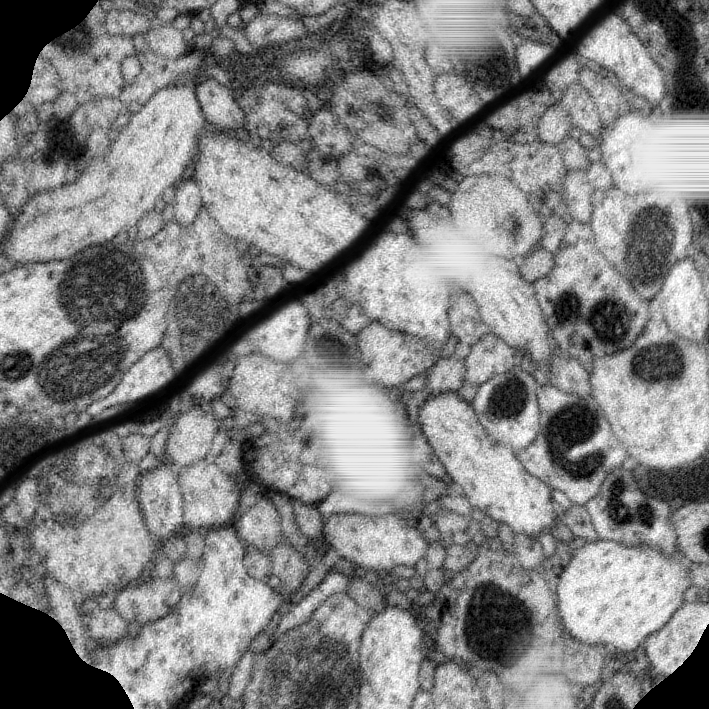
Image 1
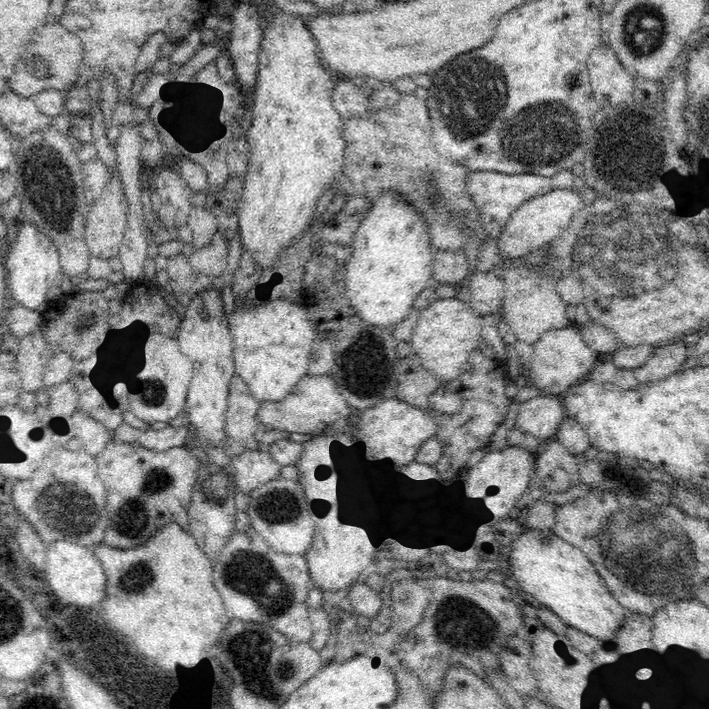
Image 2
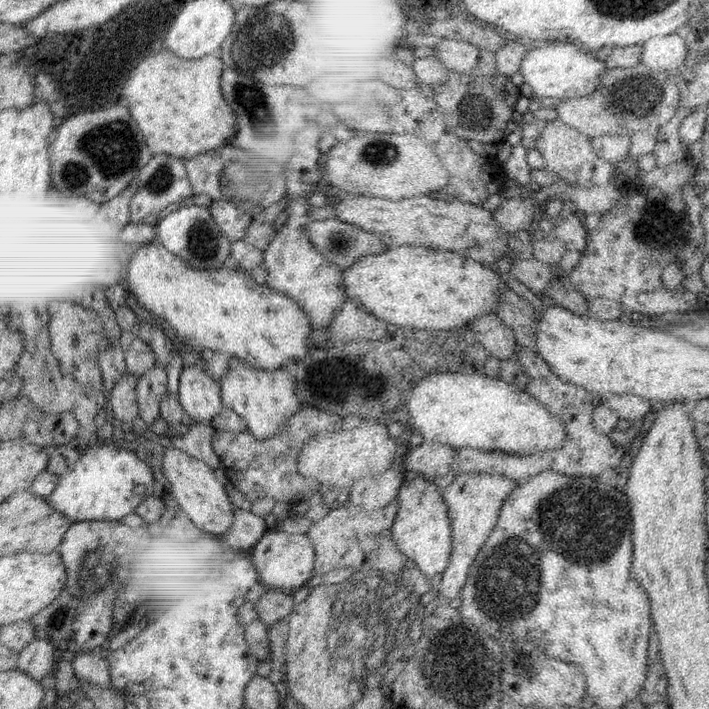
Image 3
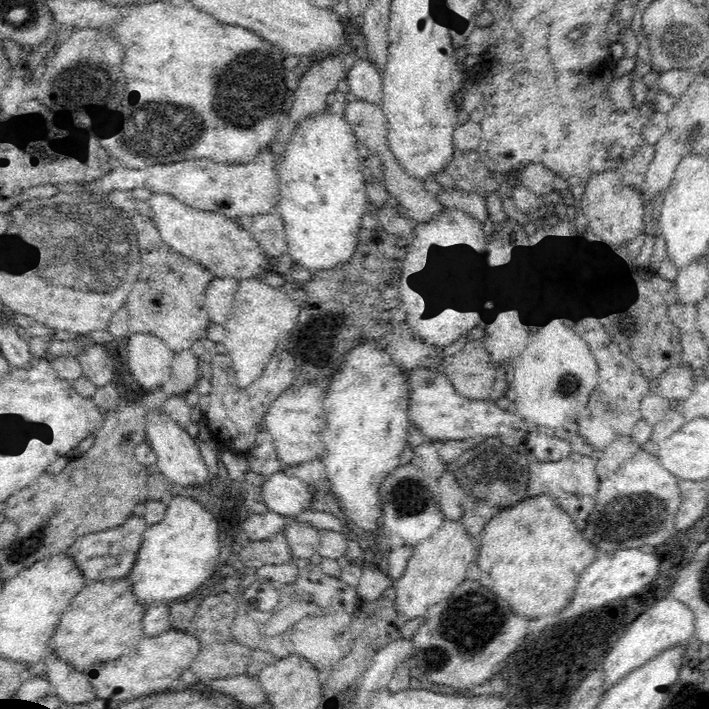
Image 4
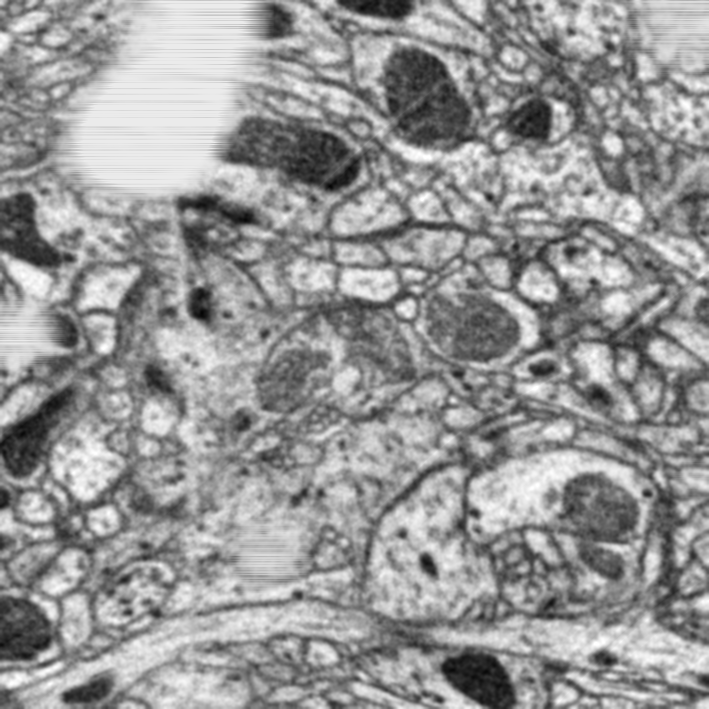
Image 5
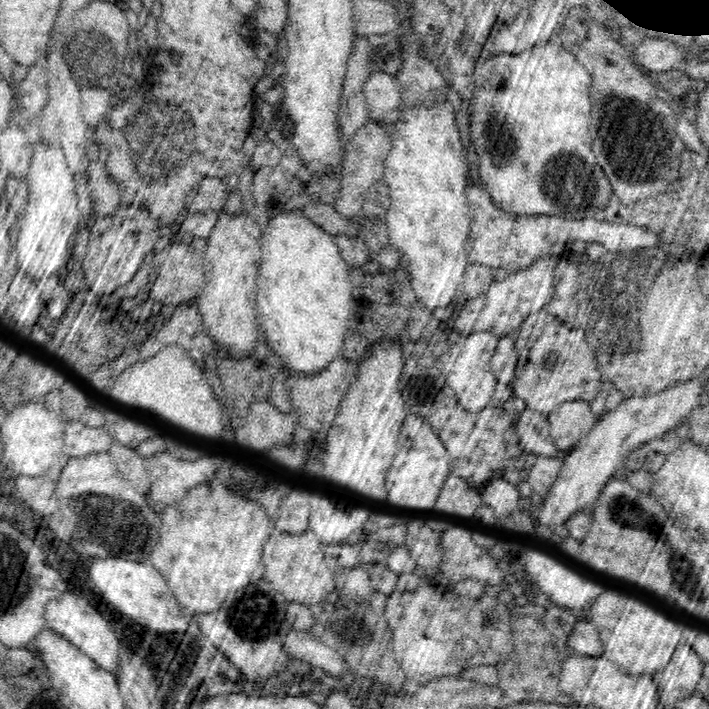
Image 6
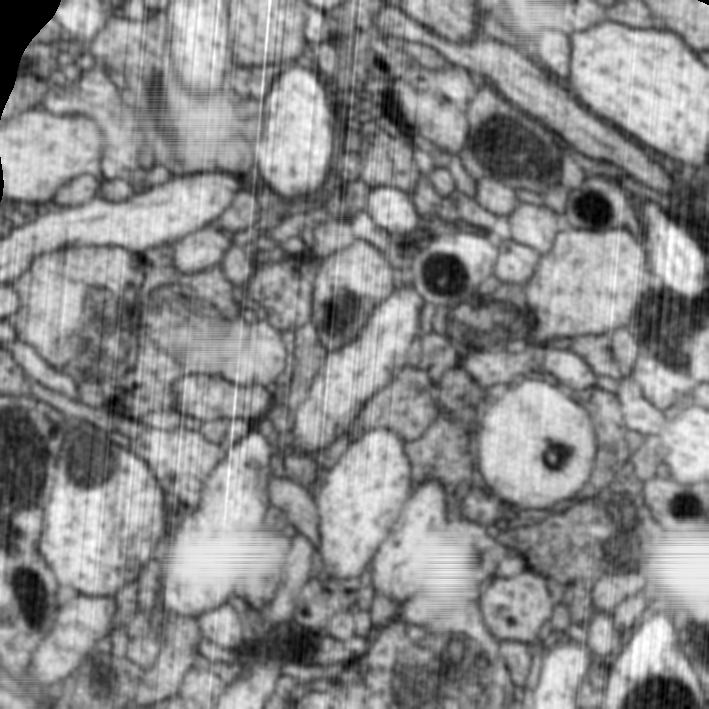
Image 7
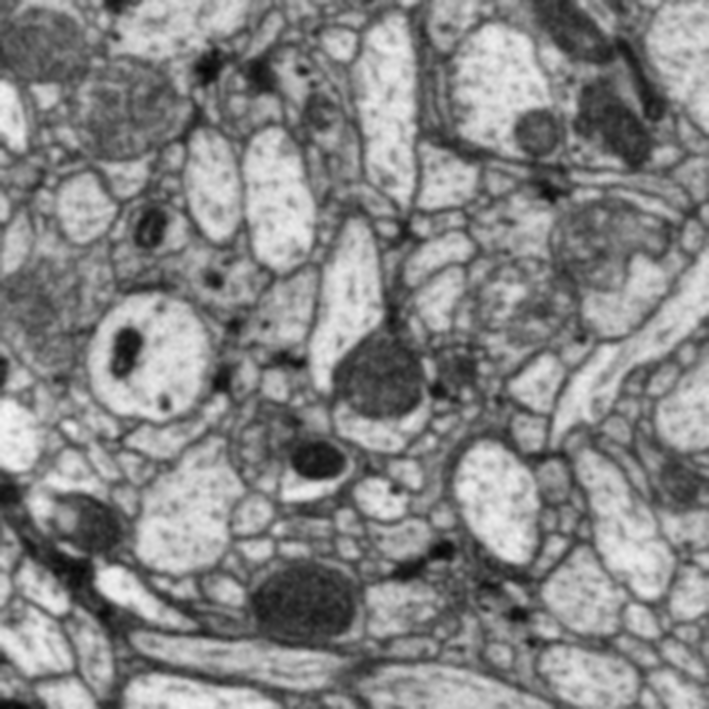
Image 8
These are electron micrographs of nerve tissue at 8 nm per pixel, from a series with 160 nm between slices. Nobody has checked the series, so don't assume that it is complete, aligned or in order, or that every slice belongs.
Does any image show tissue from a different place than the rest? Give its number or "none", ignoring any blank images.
5

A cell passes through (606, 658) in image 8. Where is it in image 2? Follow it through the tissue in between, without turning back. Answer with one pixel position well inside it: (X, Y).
(568, 677)

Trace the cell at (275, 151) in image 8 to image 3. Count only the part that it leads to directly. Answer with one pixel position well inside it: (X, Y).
(430, 286)

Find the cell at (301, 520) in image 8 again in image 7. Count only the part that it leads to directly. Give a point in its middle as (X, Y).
(456, 204)

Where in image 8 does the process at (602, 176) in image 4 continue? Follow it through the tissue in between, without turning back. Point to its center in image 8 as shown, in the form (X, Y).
(86, 210)

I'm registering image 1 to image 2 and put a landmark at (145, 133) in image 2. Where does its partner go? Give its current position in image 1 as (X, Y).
(335, 57)

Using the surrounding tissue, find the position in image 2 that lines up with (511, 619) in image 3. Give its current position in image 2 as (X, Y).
(568, 114)

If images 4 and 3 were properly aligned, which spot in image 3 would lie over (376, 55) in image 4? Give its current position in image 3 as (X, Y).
(672, 405)

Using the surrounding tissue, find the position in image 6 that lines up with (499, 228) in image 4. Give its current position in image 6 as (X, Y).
(242, 252)

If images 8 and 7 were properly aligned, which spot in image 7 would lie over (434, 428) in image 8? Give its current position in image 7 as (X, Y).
(319, 252)

